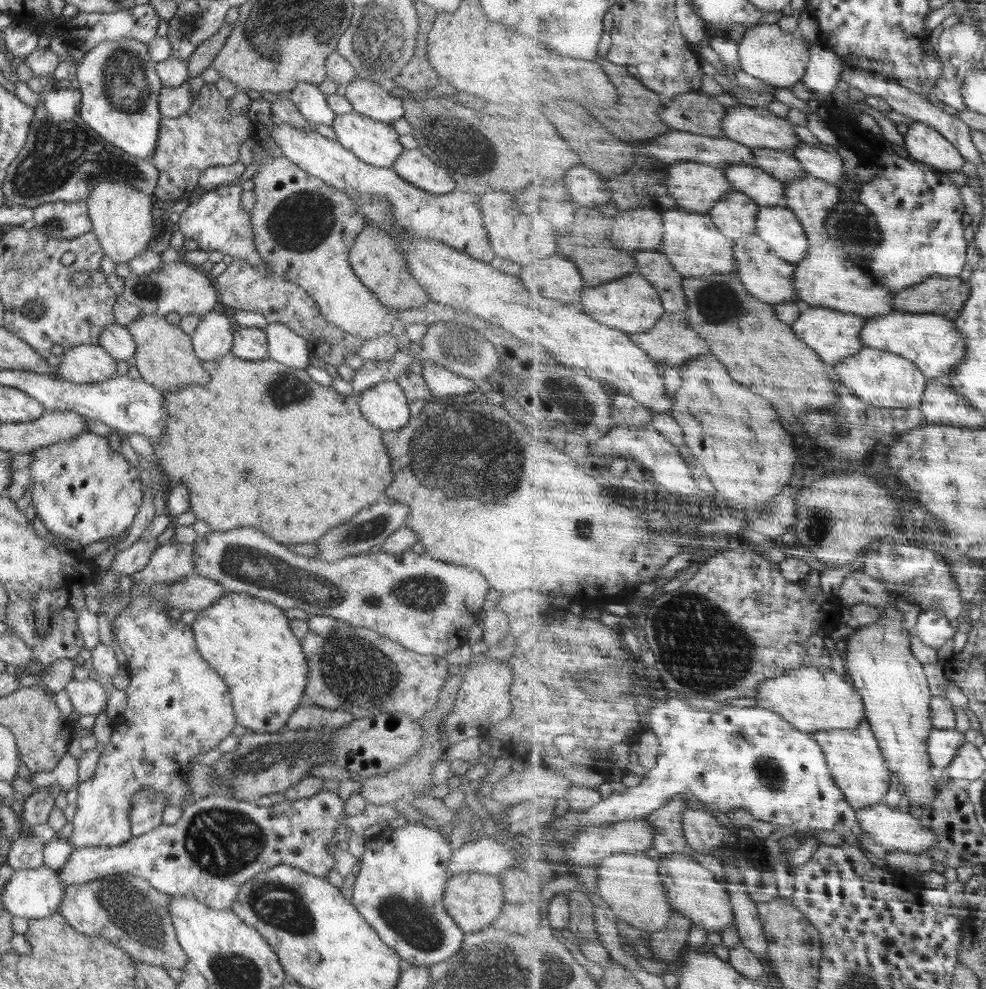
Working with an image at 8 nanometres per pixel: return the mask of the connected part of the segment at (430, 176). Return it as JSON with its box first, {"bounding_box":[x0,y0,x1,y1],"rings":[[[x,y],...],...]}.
{"bounding_box":[394,149,456,194],"rings":[[[405,149],[394,162],[394,170],[408,183],[432,194],[448,194],[456,190],[456,182],[444,168],[439,168],[420,149]]]}

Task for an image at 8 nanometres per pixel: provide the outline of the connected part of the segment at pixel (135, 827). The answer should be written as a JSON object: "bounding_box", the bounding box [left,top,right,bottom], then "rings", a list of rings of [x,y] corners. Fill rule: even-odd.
{"bounding_box":[130,790,168,836],"rings":[[[154,790],[136,792],[130,803],[130,826],[133,836],[142,836],[162,824],[162,813],[168,805],[164,794],[156,794]]]}

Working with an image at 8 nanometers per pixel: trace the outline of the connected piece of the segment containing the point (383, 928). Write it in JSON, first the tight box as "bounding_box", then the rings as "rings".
{"bounding_box":[351,822,465,966],"rings":[[[404,822],[400,828],[391,826],[386,832],[382,831],[366,840],[365,849],[360,862],[362,868],[352,887],[351,903],[366,919],[366,923],[376,929],[380,940],[392,947],[404,962],[416,966],[436,964],[454,956],[462,947],[465,932],[458,927],[452,916],[448,915],[442,901],[446,885],[453,876],[447,870],[455,852],[450,838],[442,837],[440,830],[424,830],[418,824],[412,827]]]}

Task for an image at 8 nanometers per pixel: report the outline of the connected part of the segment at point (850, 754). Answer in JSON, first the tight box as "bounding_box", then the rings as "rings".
{"bounding_box":[812,718,892,811],"rings":[[[867,718],[858,730],[824,730],[812,733],[823,745],[827,759],[835,774],[836,784],[844,790],[851,805],[858,811],[885,801],[892,788],[891,765],[880,748],[880,740]]]}

